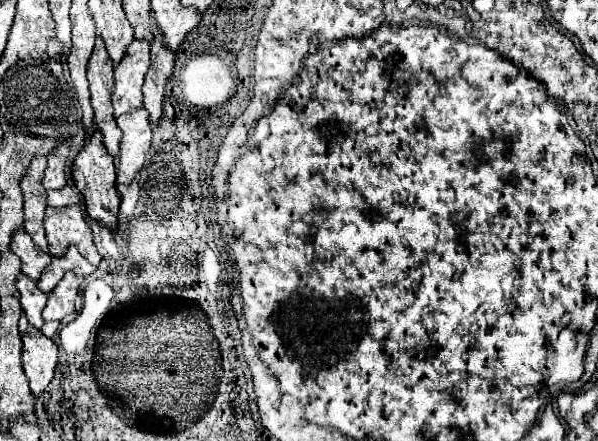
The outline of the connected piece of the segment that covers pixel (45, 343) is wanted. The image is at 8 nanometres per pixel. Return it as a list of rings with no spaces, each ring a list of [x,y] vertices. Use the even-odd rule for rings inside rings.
[[[27,318],[19,320],[19,332],[23,338],[23,372],[29,378],[29,388],[35,396],[41,396],[55,374],[55,342],[35,330]]]

